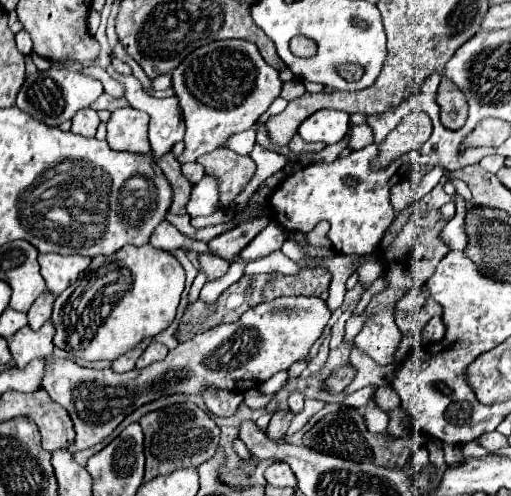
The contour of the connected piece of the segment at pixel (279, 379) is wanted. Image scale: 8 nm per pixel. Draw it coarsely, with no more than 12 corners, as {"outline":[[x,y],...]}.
{"outline":[[286,371],[276,373],[256,389],[262,395],[272,395],[286,383]]}

